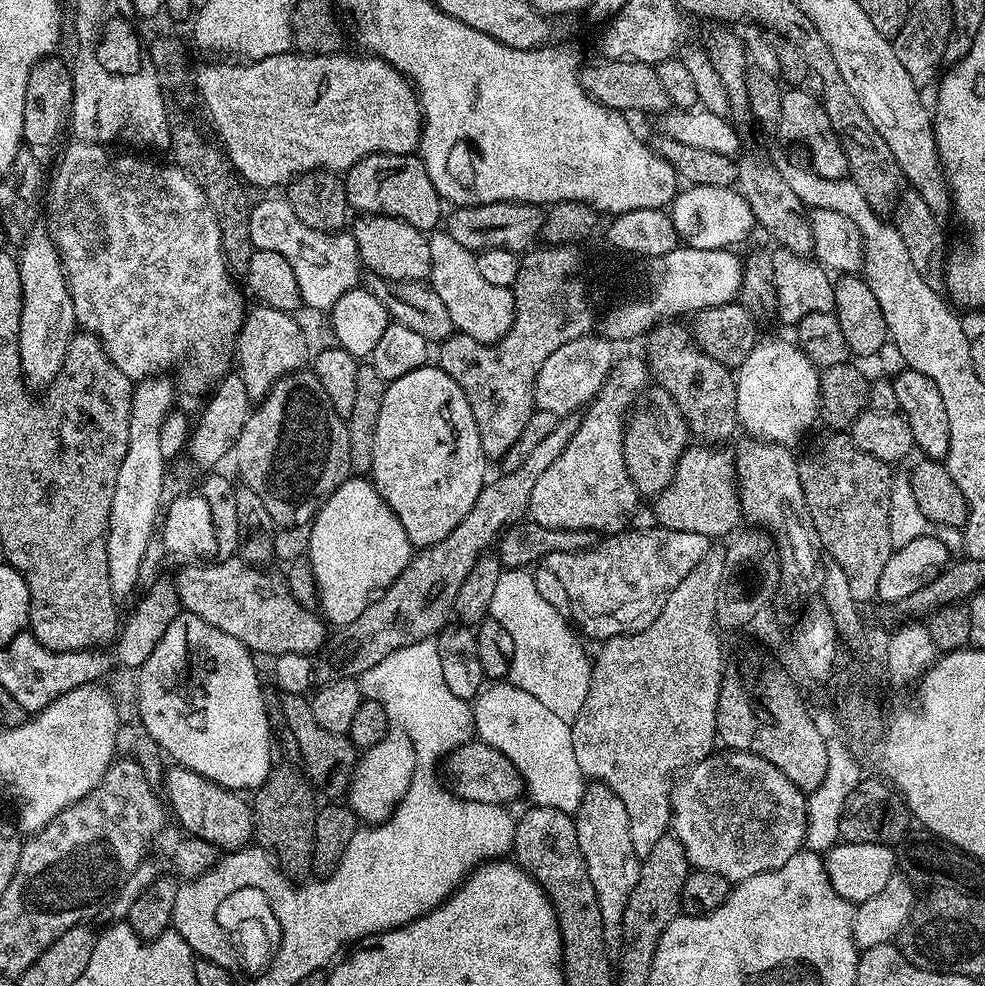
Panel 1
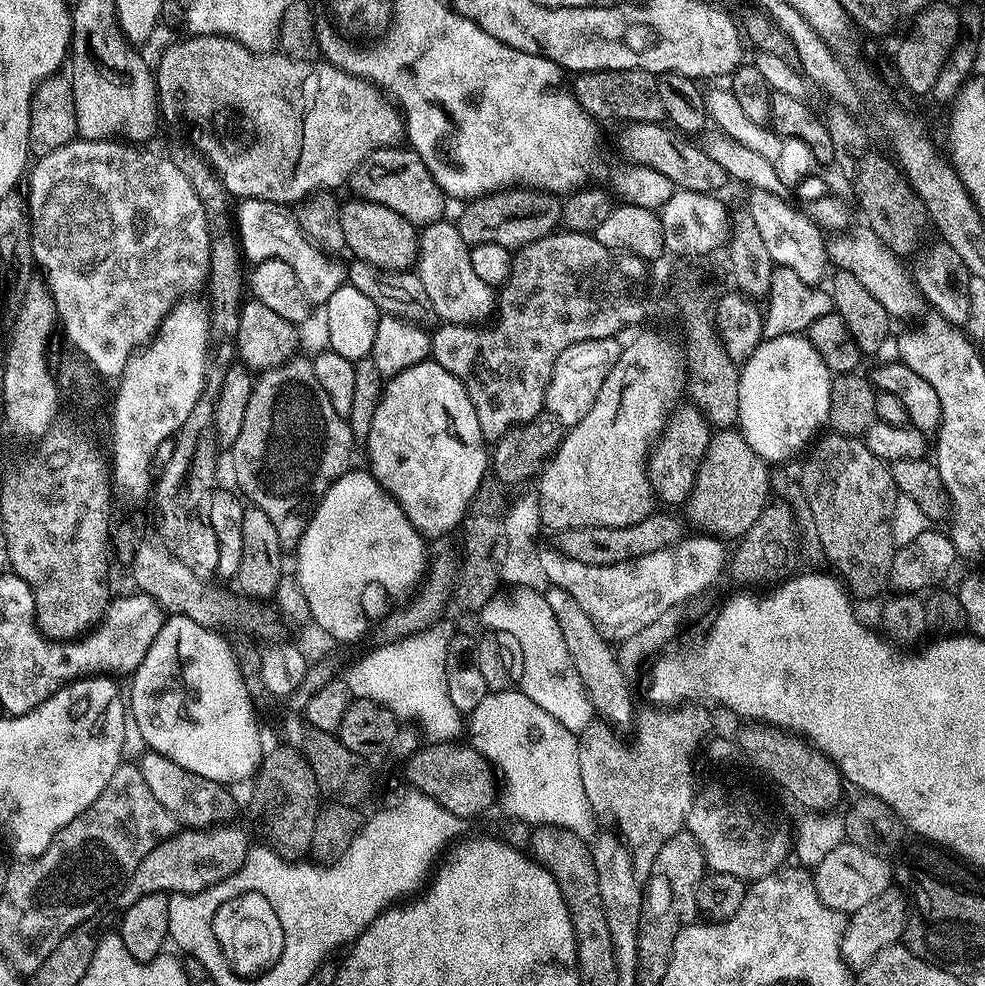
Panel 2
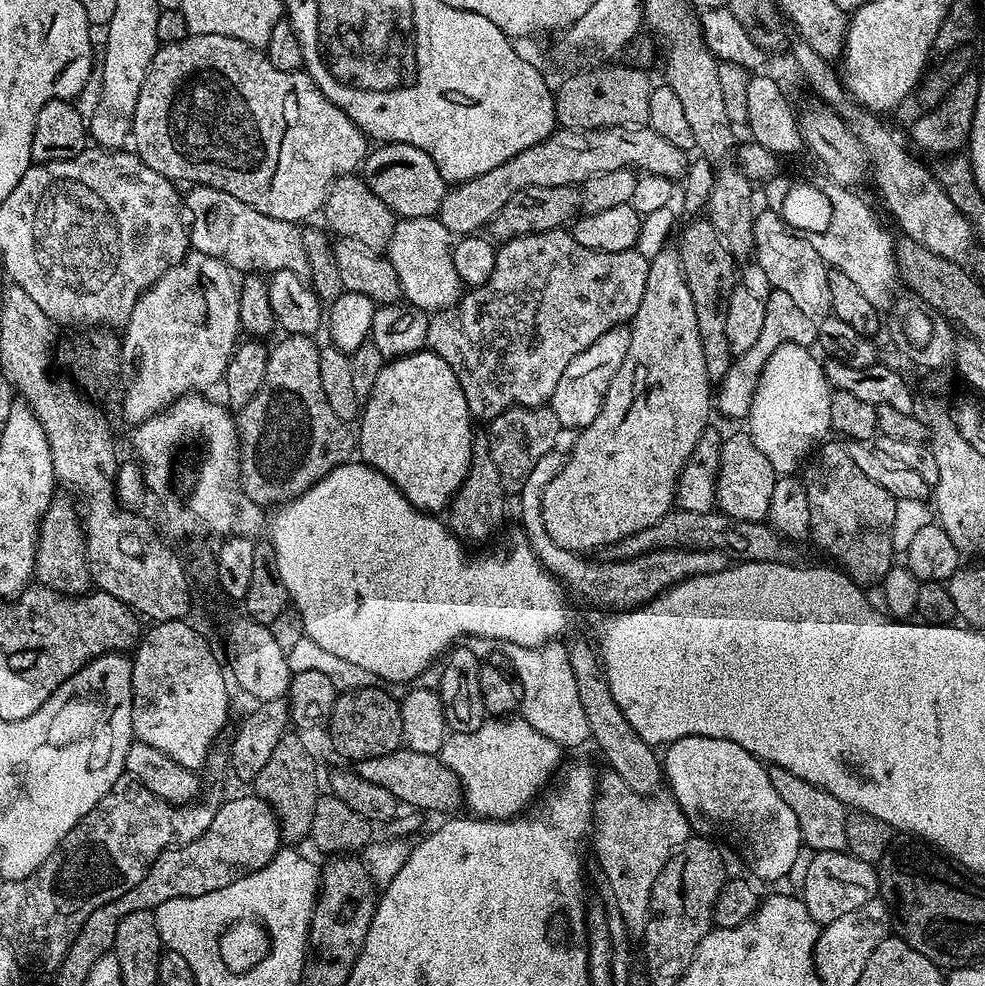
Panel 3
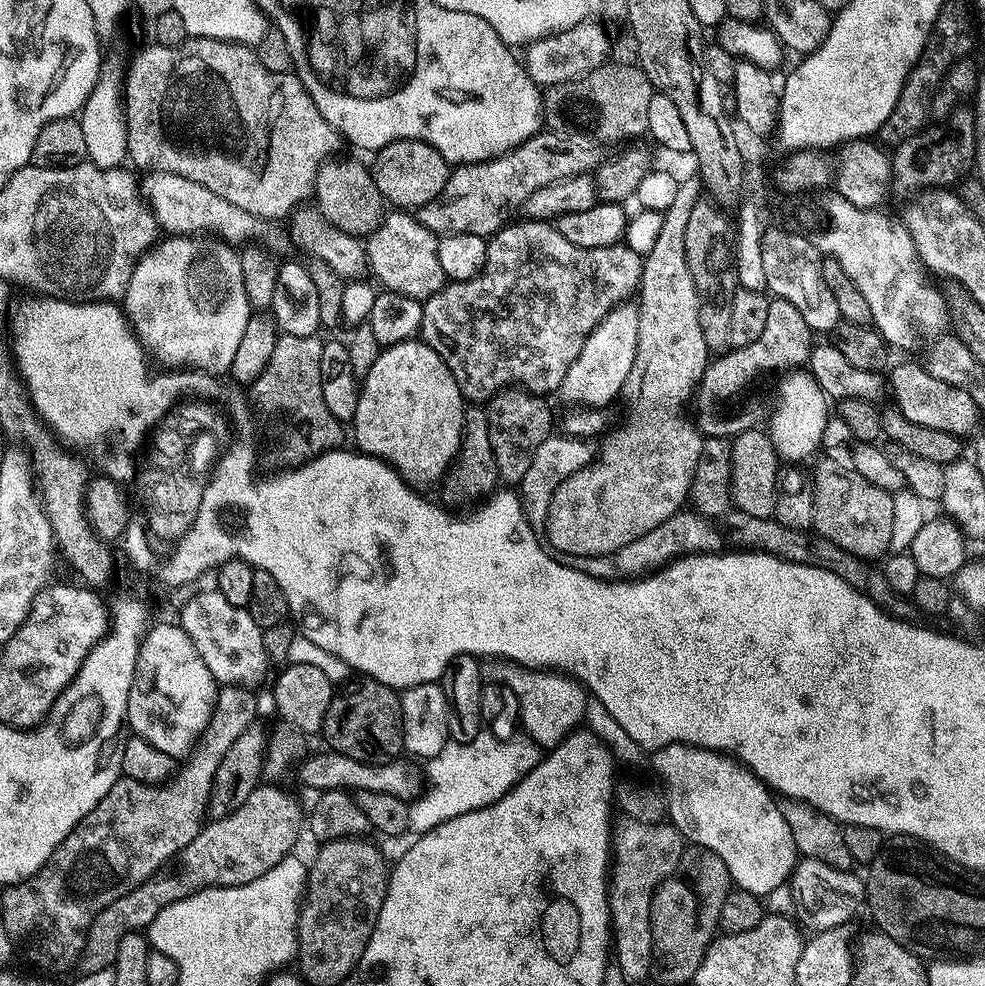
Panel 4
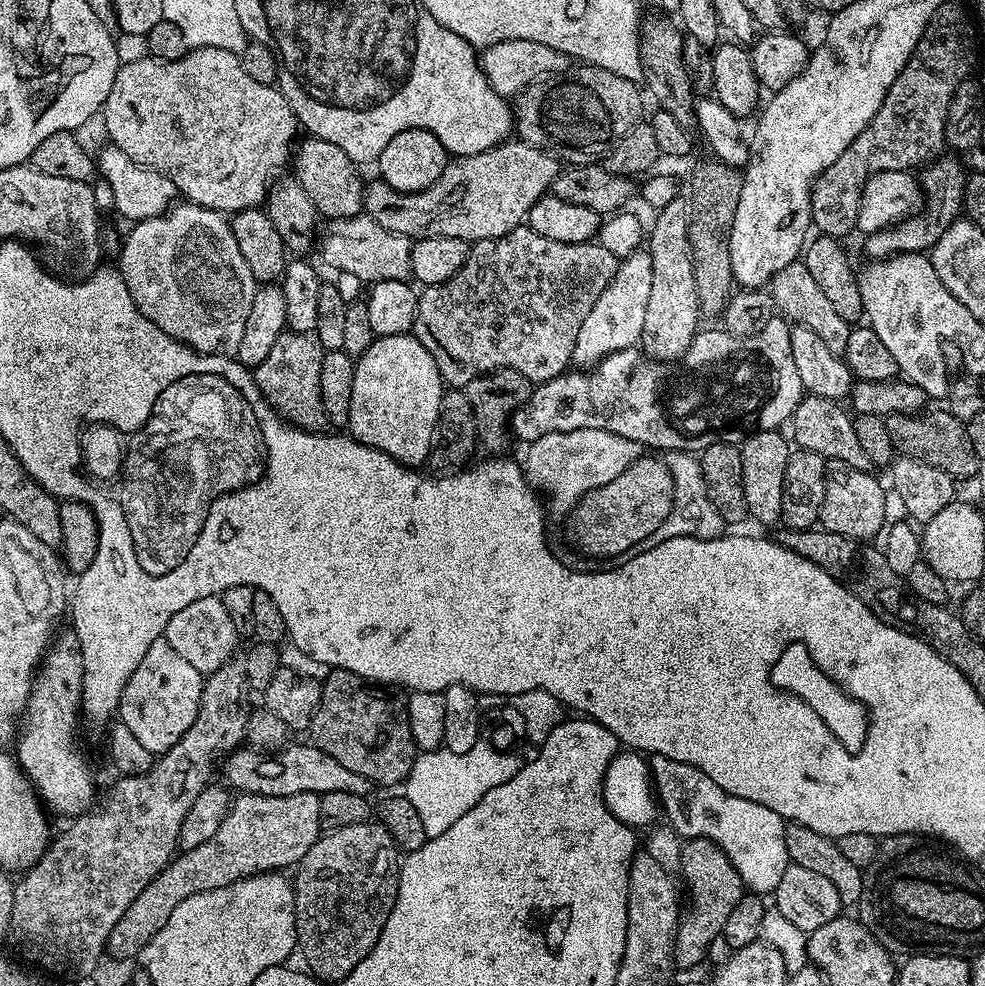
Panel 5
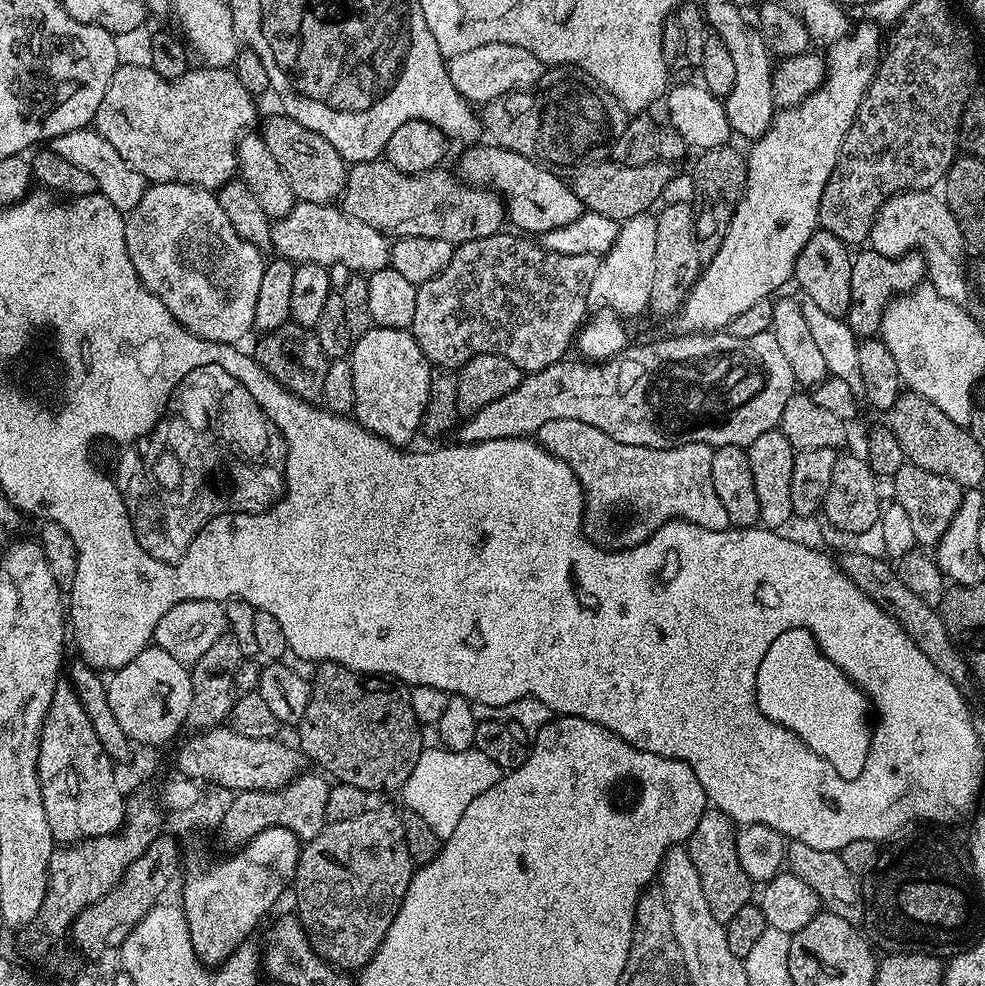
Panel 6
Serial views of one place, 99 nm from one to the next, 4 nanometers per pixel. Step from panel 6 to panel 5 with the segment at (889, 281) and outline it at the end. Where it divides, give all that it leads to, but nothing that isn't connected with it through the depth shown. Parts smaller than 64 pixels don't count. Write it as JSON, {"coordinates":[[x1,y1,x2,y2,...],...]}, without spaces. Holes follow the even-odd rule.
{"coordinates":[[944,154,932,161,931,164,923,165,919,173,920,189,924,192,924,207,922,214,909,216,907,220,901,220,882,232,871,233,867,237,868,248,876,258,887,258,902,252,927,253,942,238,942,234,961,215,964,207,964,187,968,176,964,168,952,154]]}

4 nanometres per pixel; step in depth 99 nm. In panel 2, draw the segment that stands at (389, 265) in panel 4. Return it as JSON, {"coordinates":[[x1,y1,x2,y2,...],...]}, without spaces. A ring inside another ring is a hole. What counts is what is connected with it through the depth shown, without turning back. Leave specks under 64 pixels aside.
{"coordinates":[[441,218,434,224,423,225,418,236,418,255,414,263,414,271,426,290,426,298,430,298,433,313,441,321,449,324,470,324,480,322,483,316,488,317,494,310,494,289,470,267,470,245,462,238,455,223]]}

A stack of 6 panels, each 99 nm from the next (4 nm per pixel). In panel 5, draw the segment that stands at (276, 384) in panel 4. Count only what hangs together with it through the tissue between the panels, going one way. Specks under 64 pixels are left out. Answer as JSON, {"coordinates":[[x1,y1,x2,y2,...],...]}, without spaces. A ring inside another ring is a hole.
{"coordinates":[[285,330,280,333,278,342,274,342,274,347,270,354,254,369,256,385,258,390,267,398,268,405,276,411,277,416,281,416,288,421,293,428,302,428,305,432,320,432,329,427,326,406,322,406,322,358,326,349,316,336,315,332,293,332]]}

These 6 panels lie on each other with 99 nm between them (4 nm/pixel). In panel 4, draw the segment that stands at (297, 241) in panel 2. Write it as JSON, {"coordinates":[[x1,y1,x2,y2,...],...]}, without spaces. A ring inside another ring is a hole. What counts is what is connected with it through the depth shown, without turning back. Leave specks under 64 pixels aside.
{"coordinates":[[148,172,145,180,138,184,138,192,143,203,161,229,168,234,213,234,219,239,240,246,251,241,255,232,266,228,265,221,254,214,246,214,224,198,218,198,212,190,206,190,198,182,190,182,190,178,182,178,169,172]]}

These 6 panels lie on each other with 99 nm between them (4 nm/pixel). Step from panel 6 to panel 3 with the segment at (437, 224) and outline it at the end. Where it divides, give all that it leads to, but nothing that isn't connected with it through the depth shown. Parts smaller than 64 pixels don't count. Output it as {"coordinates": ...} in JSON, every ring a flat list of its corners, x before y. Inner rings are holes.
{"coordinates":[[618,126,617,128,562,128,557,127,551,136,547,136,542,142,514,154,502,166,494,166,494,170,486,170,486,174,478,174,478,178,470,178,466,182,449,187,448,193,442,198,442,206,438,213,438,219,446,230,453,234,476,234,483,226,491,225,494,214,514,198,516,192,521,192,527,188,537,188,538,186,566,186,567,188,579,186,586,178,594,174,602,174,606,170,622,170,630,168,639,170,649,176,664,176,670,181,676,182,687,173,690,163,685,149,673,146,671,142,666,142,662,134,658,134,654,129,647,126,637,126,627,128]]}

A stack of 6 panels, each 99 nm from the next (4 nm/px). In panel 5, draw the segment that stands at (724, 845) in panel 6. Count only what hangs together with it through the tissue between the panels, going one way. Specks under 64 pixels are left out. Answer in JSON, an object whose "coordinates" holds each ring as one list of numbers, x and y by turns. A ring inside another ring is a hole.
{"coordinates":[[694,836,683,841,681,846,682,871,684,870,684,880,688,883,688,896,692,899,692,909,683,913,682,919,676,926,676,962,682,969,692,968,695,964,700,964,704,960,704,955,708,952,708,947,723,933,726,917,734,911,734,906,746,894,744,880,741,869,735,868,730,862,730,858,721,850,719,844,706,836]]}

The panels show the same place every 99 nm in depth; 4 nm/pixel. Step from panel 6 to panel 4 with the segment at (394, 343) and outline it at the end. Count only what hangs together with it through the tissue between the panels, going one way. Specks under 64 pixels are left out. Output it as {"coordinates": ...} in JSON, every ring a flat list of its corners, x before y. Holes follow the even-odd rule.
{"coordinates":[[423,339,403,340,400,344,389,344,370,366,370,370,362,377,358,410,354,410,354,418,350,428,356,431,355,447,365,456,376,456,391,464,399,472,404,483,409,486,432,484,441,479,452,465,456,451,460,449,460,430,464,424,466,401,460,393,458,382,454,382,454,374,442,362,438,354]]}

